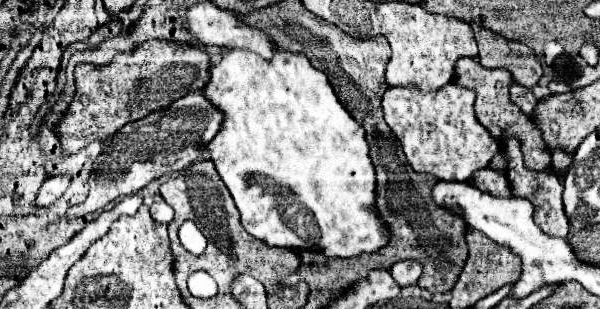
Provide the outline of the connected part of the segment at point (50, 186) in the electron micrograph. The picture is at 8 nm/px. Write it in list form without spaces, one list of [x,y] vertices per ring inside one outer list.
[[[48,178],[38,190],[34,206],[38,206],[38,208],[50,206],[56,198],[60,198],[64,194],[66,188],[68,188],[68,182],[64,178]]]

